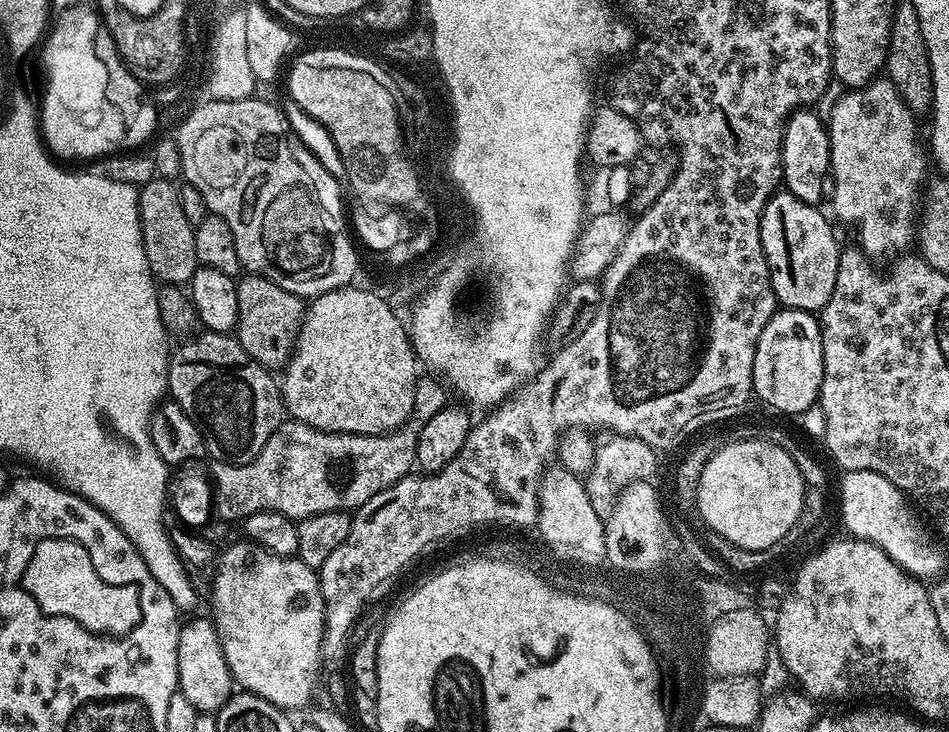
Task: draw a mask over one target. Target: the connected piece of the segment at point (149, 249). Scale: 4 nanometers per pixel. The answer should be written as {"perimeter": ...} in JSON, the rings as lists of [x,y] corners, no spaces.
{"perimeter":[[[159,178],[149,181],[139,189],[142,246],[146,250],[146,262],[152,275],[161,285],[187,285],[200,264],[194,250],[194,227],[182,210],[179,192],[179,187],[173,181]]]}

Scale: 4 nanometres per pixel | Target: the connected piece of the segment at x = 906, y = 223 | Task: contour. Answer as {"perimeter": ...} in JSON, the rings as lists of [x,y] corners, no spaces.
{"perimeter":[[[877,78],[871,84],[845,93],[833,106],[832,118],[826,122],[832,155],[830,175],[835,179],[830,206],[838,219],[860,227],[858,244],[865,252],[875,254],[887,248],[900,248],[911,236],[913,239],[918,193],[922,188],[920,179],[924,176],[924,156],[916,141],[917,117],[904,105],[898,90],[886,78]]]}

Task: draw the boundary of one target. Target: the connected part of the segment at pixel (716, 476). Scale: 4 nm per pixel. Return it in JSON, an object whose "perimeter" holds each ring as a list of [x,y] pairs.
{"perimeter":[[[765,438],[755,440],[734,439],[733,444],[717,447],[702,470],[700,484],[696,488],[696,505],[699,516],[709,529],[735,547],[748,551],[776,548],[779,540],[787,537],[788,531],[798,522],[802,510],[805,473],[795,465],[794,458],[776,444]]]}

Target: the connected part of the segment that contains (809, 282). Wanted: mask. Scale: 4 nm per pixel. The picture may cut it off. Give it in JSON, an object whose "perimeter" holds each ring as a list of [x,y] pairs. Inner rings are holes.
{"perimeter":[[[777,190],[768,200],[760,223],[762,250],[766,254],[772,289],[777,301],[783,307],[797,308],[813,314],[819,313],[826,306],[826,302],[830,302],[830,294],[834,294],[834,282],[838,278],[838,262],[842,251],[841,245],[836,245],[836,236],[820,210],[817,205],[794,198],[794,194],[787,190]]]}

